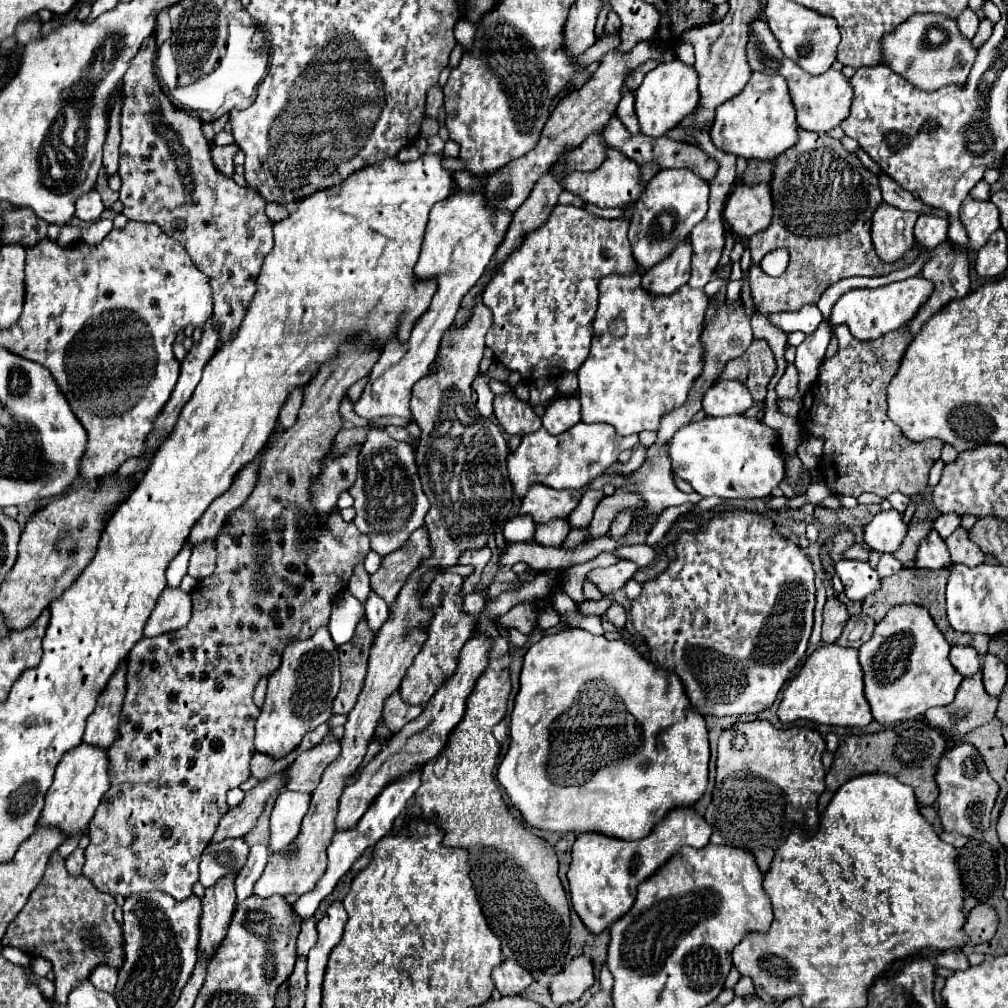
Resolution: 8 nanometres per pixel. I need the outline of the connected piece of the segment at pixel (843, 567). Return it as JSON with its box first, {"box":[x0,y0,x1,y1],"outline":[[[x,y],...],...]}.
{"box":[836,560,880,600],"outline":[[[840,560],[836,562],[836,574],[844,582],[844,592],[850,600],[864,600],[880,586],[880,578],[868,562]]]}

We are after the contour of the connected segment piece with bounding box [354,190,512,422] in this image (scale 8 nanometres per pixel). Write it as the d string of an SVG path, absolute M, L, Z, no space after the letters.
M456 190L446 200L434 204L430 210L430 220L426 226L422 252L414 268L414 276L420 282L428 278L436 282L436 294L428 310L416 320L410 338L402 342L398 336L390 338L382 350L380 359L373 366L369 375L369 382L358 400L354 410L358 416L372 420L378 416L400 416L412 422L409 409L411 398L410 386L414 386L422 376L430 372L432 362L436 360L436 350L442 338L442 332L454 322L462 298L470 292L470 288L482 278L490 258L498 250L512 216L508 212L492 214L486 210L486 202L482 190L478 192L462 192Z

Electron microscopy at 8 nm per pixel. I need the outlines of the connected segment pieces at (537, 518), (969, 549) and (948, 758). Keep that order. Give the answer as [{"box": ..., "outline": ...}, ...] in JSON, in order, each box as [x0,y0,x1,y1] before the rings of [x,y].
[{"box":[520,484,582,522],"outline":[[[532,484],[520,504],[520,514],[530,514],[534,522],[550,522],[554,518],[568,518],[582,498],[580,490],[552,490],[544,484]]]},{"box":[946,526,984,566],"outline":[[[958,526],[948,538],[946,538],[950,556],[954,564],[966,564],[966,566],[978,566],[984,562],[984,552],[974,544],[968,536],[968,530]]]},{"box":[936,744,998,838],"outline":[[[956,744],[952,750],[948,750],[940,760],[940,766],[936,772],[936,784],[940,788],[936,808],[938,808],[942,828],[946,832],[958,832],[970,838],[988,830],[990,812],[998,796],[998,784],[990,778],[984,766],[984,760],[980,758],[974,746]]]}]

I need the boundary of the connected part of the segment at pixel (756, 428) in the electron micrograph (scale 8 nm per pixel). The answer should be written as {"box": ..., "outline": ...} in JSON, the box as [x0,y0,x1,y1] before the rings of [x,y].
{"box":[670,414,784,500],"outline":[[[744,414],[690,422],[678,430],[670,444],[672,470],[692,484],[700,496],[722,496],[734,500],[768,498],[784,478],[784,458],[780,456],[780,432],[758,418]]]}

